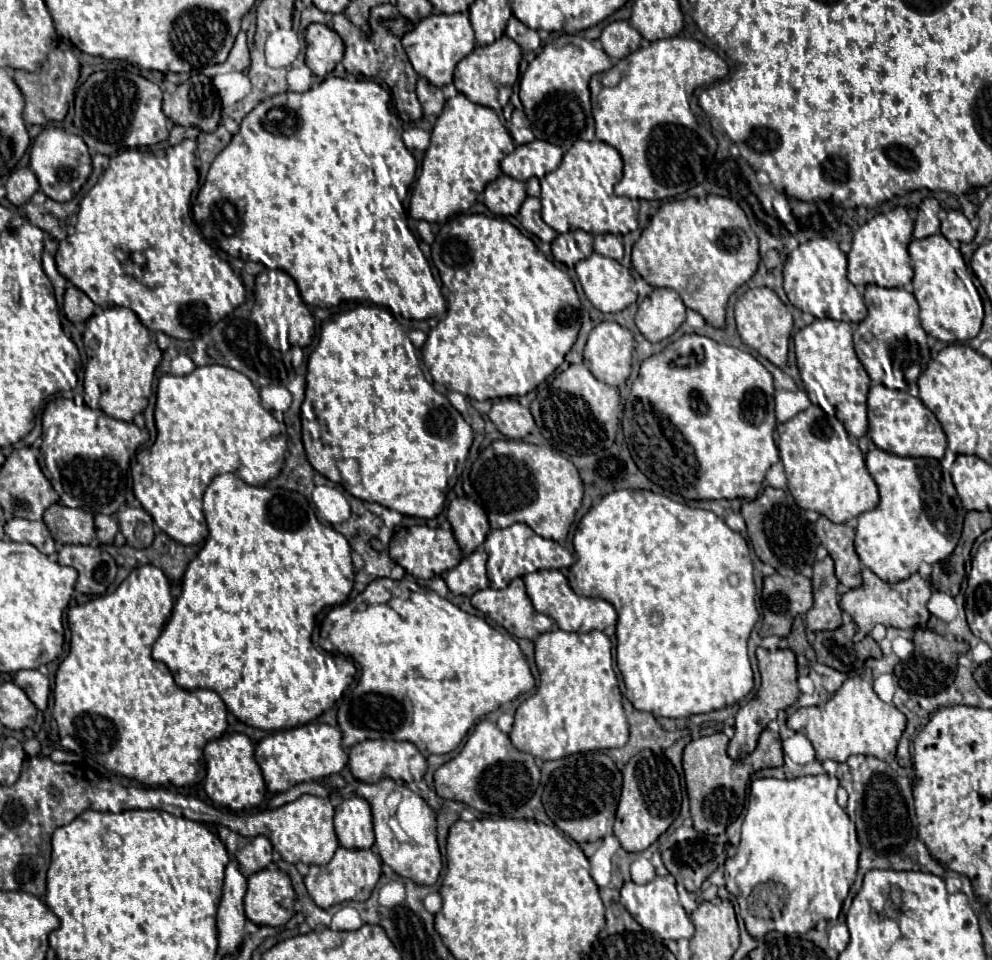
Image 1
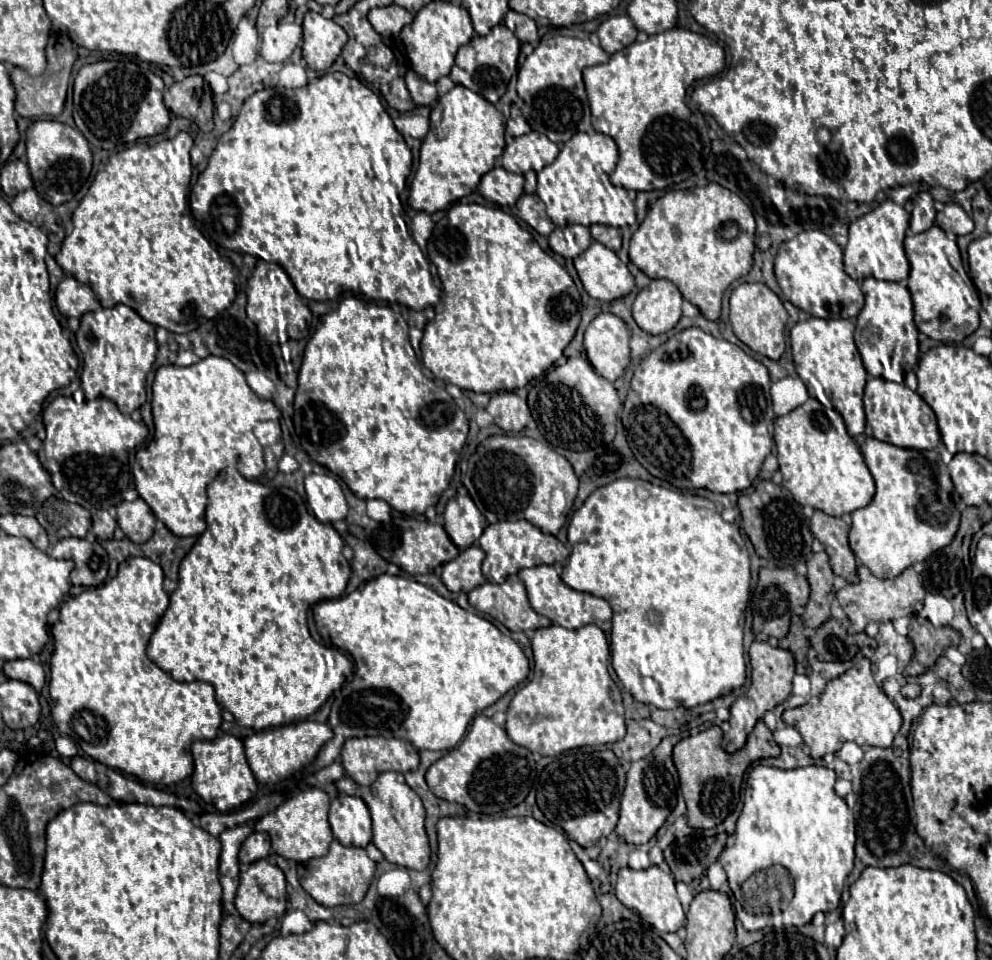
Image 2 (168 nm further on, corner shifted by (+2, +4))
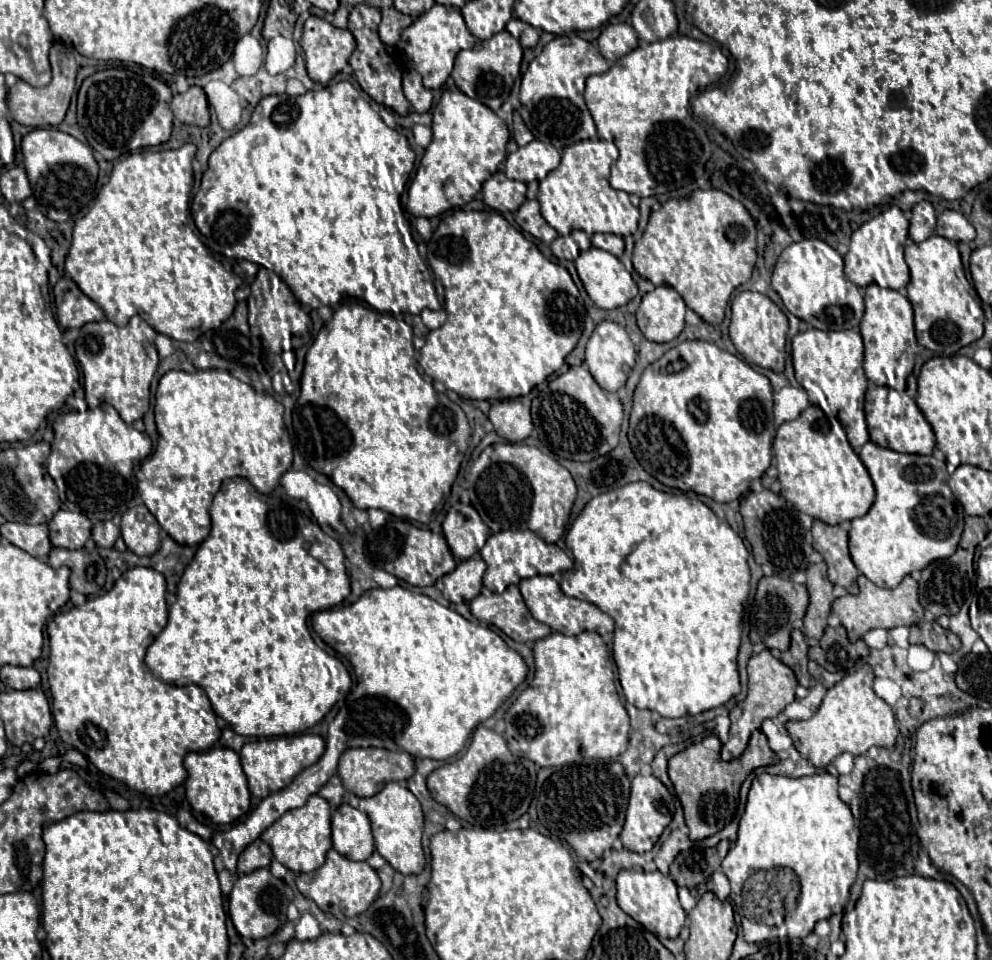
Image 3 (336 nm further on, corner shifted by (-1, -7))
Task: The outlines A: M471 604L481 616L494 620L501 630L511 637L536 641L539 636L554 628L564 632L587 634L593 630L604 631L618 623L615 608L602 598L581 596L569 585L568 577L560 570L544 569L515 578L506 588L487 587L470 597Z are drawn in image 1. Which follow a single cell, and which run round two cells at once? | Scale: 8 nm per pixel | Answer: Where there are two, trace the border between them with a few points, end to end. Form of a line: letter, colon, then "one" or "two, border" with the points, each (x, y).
A: two, border (522, 577), (530, 603), (538, 611), (548, 615), (553, 620), (555, 627)

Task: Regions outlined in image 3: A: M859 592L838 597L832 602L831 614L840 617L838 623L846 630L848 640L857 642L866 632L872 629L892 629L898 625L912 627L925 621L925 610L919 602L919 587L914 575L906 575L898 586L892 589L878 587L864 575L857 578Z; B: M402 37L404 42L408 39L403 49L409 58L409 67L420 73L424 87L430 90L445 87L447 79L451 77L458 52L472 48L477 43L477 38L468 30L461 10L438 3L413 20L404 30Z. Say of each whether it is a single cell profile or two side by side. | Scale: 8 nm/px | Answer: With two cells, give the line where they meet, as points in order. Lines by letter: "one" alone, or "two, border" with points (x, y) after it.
A: one
B: one

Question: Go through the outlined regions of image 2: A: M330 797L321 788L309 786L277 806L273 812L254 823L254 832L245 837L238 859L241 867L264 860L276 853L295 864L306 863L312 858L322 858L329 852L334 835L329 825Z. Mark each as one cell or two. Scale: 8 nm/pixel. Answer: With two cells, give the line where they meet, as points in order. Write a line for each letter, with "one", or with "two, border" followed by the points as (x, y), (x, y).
A: two, border (254, 831), (264, 831), (268, 835), (273, 853)

